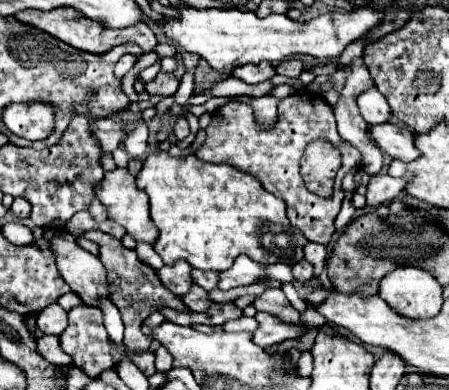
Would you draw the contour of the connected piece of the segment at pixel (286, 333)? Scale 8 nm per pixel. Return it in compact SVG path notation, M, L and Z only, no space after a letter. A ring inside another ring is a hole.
M258 312L256 314L258 320L258 330L254 332L254 344L258 346L270 346L270 344L280 344L284 340L294 340L300 338L304 334L304 326L302 324L288 324L284 320L280 320L274 314L268 312Z

